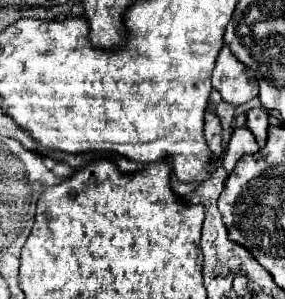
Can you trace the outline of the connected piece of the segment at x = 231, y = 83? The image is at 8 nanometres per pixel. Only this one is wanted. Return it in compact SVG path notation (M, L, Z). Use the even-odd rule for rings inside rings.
M226 46L218 54L212 74L212 86L222 94L224 102L234 106L258 96L258 84L252 70L238 62Z

